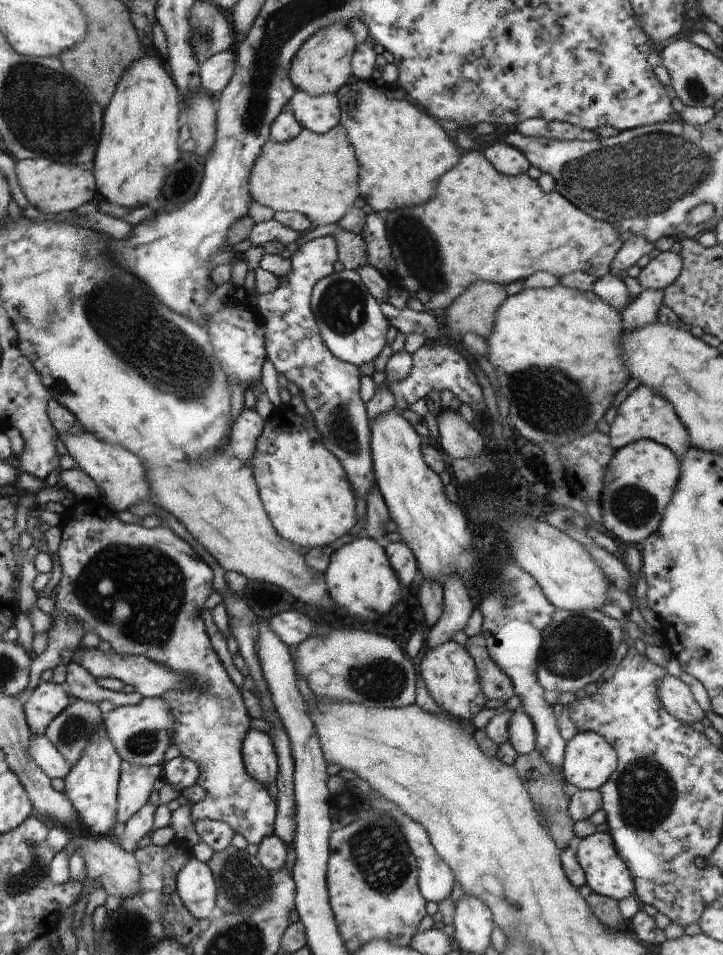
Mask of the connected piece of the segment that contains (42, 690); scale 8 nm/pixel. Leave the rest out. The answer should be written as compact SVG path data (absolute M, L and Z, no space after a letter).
M41 682L23 705L26 722L34 736L46 733L48 724L68 706L68 695L61 684Z

